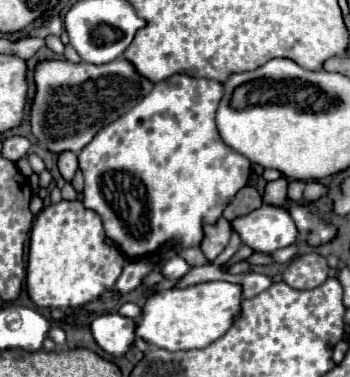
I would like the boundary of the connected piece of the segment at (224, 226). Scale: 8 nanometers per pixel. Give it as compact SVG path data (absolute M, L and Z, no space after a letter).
M222 217L222 219L218 219L216 225L204 227L204 233L206 233L206 237L204 237L200 249L208 257L208 261L214 261L224 251L224 247L228 245L228 239L230 239L230 223Z

